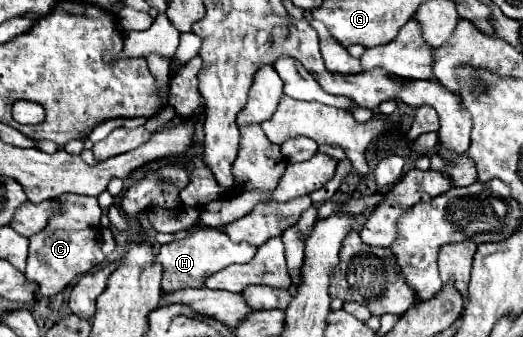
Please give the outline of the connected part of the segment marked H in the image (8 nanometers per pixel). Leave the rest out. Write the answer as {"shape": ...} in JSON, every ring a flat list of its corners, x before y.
{"shape":[[198,227,190,231,188,237,180,241,172,241,168,245,160,247,160,253,156,259,164,265,164,277,162,277,162,291,178,291,180,287,202,287,204,279,232,263,246,263,254,257,256,247,250,243,232,243,228,235,220,229,212,227]]}

